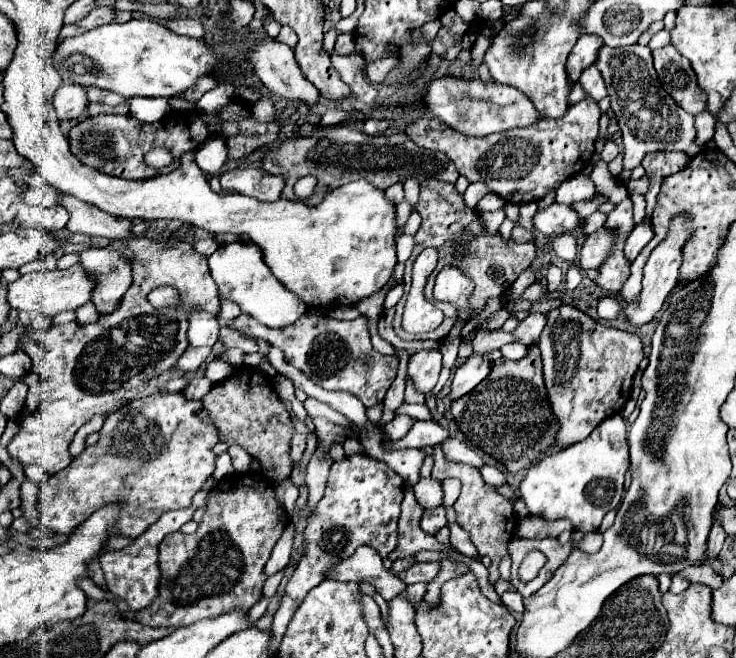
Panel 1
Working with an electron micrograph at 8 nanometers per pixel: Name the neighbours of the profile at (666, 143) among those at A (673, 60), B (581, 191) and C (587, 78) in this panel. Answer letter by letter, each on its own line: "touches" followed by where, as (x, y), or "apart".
A: touches (666, 89)
B: apart
C: touches (602, 77)

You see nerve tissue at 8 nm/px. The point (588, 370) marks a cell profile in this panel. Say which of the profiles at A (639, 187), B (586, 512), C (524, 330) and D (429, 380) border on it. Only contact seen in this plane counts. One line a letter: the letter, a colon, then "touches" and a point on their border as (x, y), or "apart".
A: apart
B: touches (591, 431)
C: touches (543, 329)
D: apart

